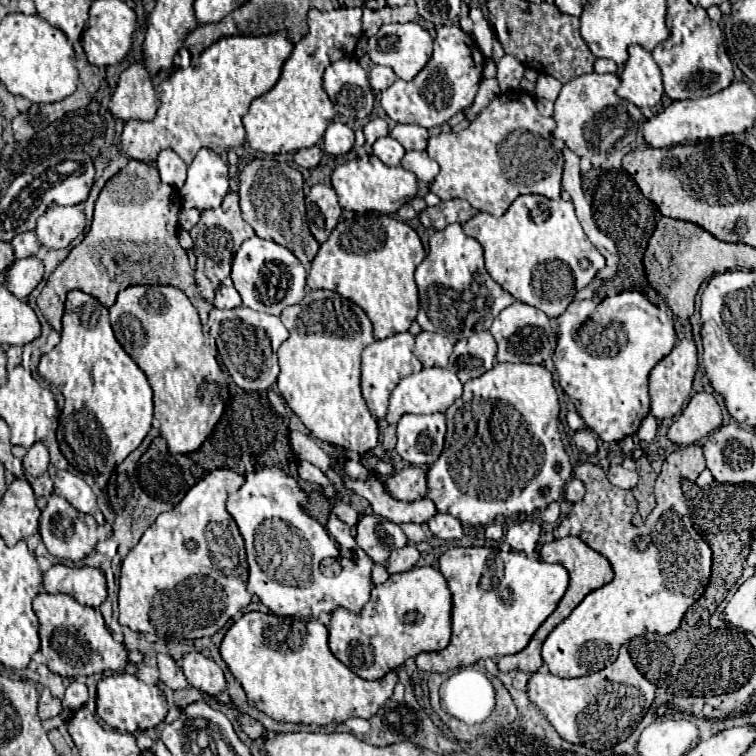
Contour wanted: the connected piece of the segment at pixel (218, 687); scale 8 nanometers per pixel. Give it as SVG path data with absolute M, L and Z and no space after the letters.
M189 652L183 656L181 664L187 682L205 692L207 696L217 696L225 690L225 676L223 670L205 654L201 652Z

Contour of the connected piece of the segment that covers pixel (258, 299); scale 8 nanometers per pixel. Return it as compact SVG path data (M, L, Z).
M257 236L249 238L241 244L241 248L233 256L231 264L231 280L243 298L243 306L279 316L283 308L299 304L305 296L305 266L281 244L271 240L261 240Z

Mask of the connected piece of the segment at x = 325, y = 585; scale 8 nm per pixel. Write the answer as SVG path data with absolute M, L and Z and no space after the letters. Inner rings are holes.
M279 468L249 472L245 484L227 498L227 512L237 522L245 540L249 564L247 590L257 594L277 616L315 620L321 612L331 614L337 606L359 612L369 602L373 590L373 562L359 548L351 550L351 556L341 556L339 544L305 512L307 500L309 496L299 482ZM327 558L339 564L337 572L321 572L321 562Z

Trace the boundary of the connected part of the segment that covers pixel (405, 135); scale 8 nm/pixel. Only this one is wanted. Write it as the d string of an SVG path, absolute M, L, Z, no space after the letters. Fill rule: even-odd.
M397 124L389 136L393 136L405 150L425 150L427 148L427 128L415 124Z

